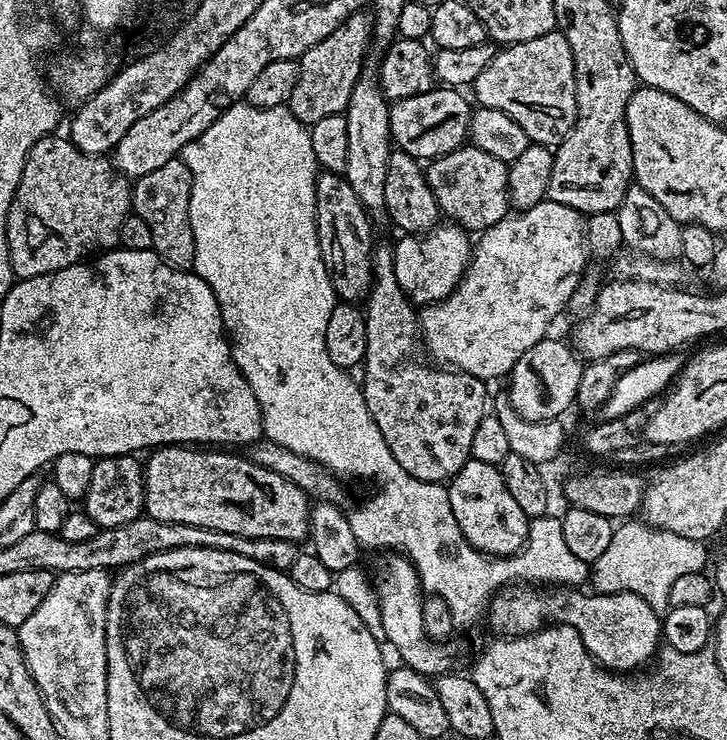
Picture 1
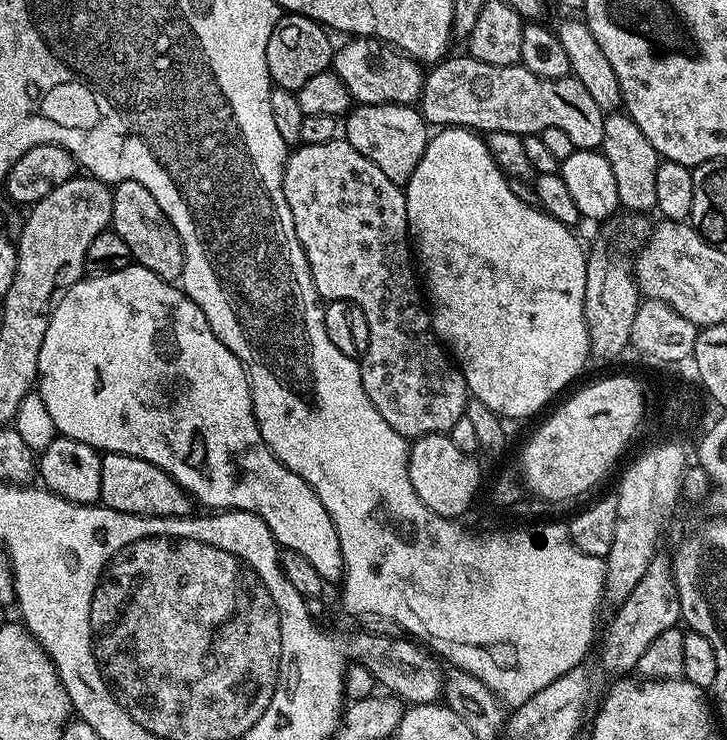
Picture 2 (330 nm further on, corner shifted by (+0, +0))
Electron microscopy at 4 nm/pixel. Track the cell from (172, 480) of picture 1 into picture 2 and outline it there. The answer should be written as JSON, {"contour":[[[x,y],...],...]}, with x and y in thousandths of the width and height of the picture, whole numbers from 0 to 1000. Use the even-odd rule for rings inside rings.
{"contour":[[[161,611],[139,615],[140,662],[136,680],[144,686],[155,686],[186,697],[234,697],[252,700],[265,691],[267,676],[252,659],[217,630],[195,619],[184,619]]]}

